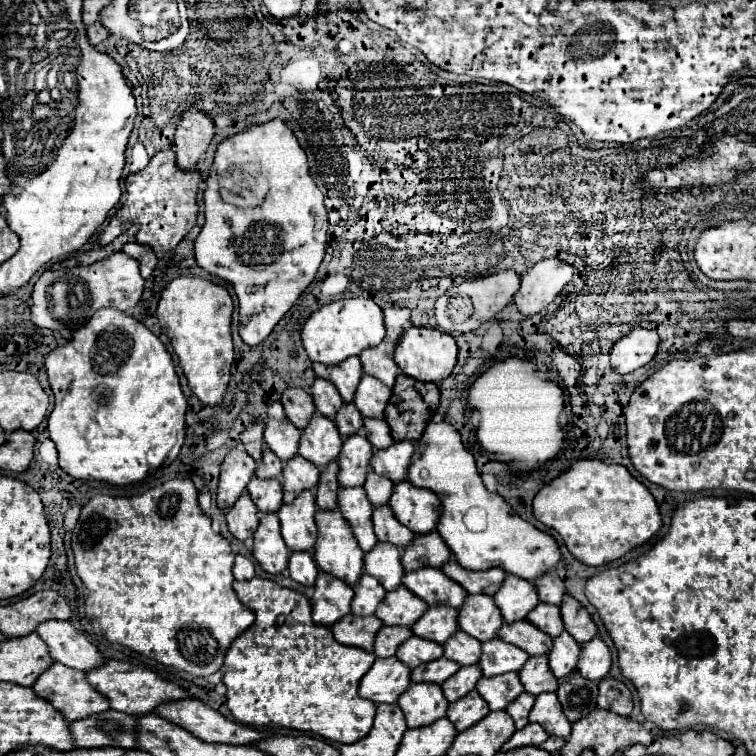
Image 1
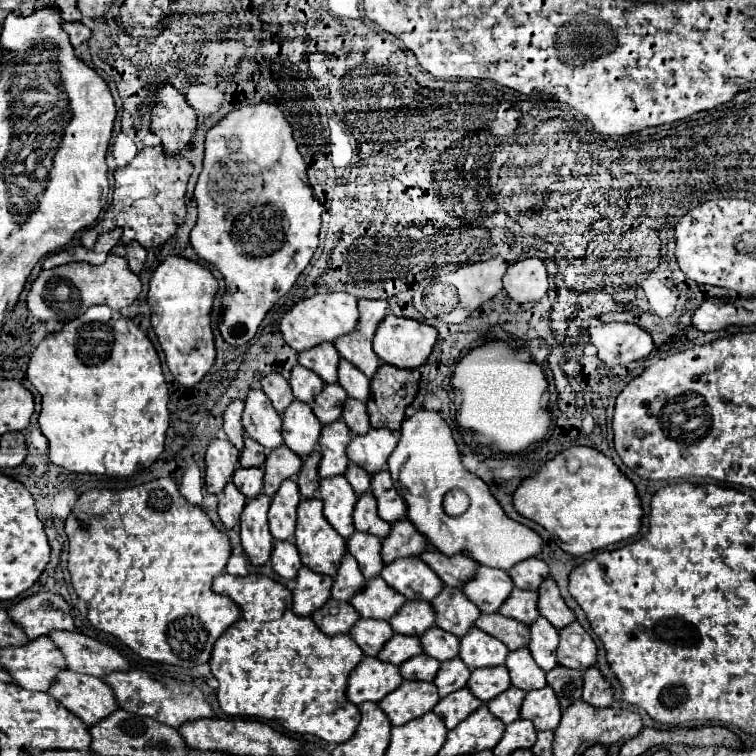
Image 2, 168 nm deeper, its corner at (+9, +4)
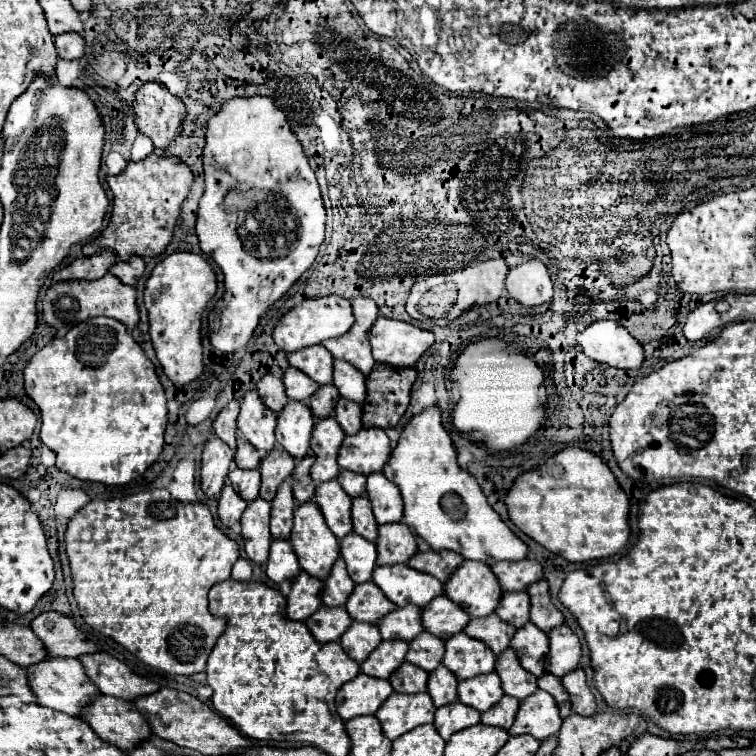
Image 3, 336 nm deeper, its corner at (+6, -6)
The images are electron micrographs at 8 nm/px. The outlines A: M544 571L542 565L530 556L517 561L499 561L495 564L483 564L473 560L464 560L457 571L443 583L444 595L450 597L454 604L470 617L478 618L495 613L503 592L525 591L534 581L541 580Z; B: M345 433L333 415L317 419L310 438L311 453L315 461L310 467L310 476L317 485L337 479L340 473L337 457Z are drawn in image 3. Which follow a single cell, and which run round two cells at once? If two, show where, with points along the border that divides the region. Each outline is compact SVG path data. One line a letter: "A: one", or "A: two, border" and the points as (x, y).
A: two, border (490, 567), (489, 569), (502, 590)
B: one

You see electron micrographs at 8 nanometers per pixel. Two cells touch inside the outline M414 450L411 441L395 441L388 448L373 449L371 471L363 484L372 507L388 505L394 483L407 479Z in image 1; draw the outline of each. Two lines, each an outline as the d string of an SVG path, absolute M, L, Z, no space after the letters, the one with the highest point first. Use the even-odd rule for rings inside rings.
M395 441L388 448L373 449L371 471L393 483L404 481L414 450L415 445L411 441Z
M368 471L368 475L363 484L364 491L372 507L387 506L394 483L388 478Z

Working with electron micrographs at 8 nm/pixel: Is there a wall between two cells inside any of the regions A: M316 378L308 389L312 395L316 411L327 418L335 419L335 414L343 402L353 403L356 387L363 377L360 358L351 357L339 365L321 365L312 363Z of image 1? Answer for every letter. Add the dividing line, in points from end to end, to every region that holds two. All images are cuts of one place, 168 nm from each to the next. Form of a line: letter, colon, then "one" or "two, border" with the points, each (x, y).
A: two, border (316, 377), (327, 379), (335, 387), (343, 401)

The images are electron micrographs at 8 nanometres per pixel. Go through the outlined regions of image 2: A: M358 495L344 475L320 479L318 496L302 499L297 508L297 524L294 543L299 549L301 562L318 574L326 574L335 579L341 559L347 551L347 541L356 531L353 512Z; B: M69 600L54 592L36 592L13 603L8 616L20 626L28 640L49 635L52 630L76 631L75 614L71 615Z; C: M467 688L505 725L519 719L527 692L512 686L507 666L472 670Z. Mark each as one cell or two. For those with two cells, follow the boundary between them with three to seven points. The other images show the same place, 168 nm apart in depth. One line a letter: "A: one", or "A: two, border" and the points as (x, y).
A: two, border (318, 495), (323, 506), (322, 514), (345, 539)
B: one
C: two, border (511, 684), (499, 694), (486, 704)

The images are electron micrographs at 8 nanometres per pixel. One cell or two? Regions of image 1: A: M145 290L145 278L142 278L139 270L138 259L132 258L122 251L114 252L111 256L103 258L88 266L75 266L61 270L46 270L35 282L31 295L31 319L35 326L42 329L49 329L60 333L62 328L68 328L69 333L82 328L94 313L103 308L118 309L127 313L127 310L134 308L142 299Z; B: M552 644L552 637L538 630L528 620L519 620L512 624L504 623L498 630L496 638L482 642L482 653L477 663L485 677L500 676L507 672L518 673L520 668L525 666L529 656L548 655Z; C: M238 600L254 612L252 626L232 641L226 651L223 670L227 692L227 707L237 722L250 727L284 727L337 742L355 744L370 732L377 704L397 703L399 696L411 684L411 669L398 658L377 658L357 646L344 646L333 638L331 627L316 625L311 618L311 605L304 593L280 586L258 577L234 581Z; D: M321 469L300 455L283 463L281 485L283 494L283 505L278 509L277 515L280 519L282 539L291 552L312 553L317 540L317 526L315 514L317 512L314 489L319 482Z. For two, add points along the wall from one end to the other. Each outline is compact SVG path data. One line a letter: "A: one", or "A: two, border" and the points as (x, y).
A: one
B: two, border (497, 637), (503, 641), (513, 643), (529, 655)
C: two, border (376, 656), (359, 680), (358, 686), (358, 694), (376, 704)
D: two, border (313, 490), (311, 488), (305, 489), (291, 501), (283, 504)

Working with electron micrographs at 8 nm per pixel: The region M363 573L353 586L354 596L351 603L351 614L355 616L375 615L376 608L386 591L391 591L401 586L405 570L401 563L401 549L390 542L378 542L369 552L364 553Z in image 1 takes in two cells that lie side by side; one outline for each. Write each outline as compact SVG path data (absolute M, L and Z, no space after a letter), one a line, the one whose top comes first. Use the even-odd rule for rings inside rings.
M378 542L369 552L364 553L363 569L380 582L386 591L391 591L401 586L405 570L401 563L401 549L390 542Z
M363 571L353 589L351 614L355 616L375 615L378 604L386 595L386 590L380 585L380 582Z

